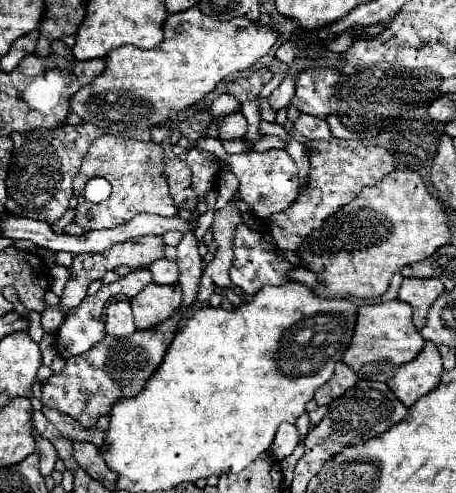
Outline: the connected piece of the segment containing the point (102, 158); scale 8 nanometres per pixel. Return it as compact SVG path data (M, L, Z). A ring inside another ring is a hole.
M105 134L93 140L89 152L83 158L83 166L72 184L75 194L81 198L73 222L85 230L103 230L103 228L115 228L127 224L133 216L141 212L157 214L157 216L177 216L177 206L171 200L169 186L163 174L165 160L167 160L165 150L153 142L129 140L125 136L115 136L115 134ZM96 176L106 178L113 186L111 196L99 204L83 200L86 183ZM87 214L91 214L91 218L87 218Z

